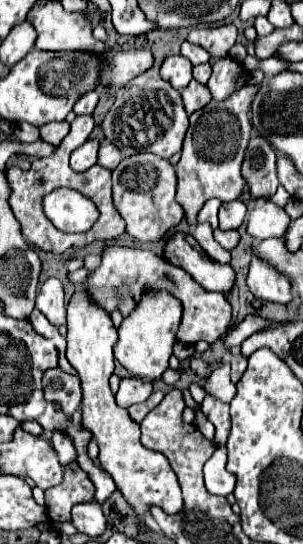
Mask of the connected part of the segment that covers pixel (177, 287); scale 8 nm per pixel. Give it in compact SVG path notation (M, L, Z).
M106 247L102 255L102 265L92 271L92 275L84 281L84 287L92 293L98 305L104 305L104 309L110 309L110 313L114 309L120 309L122 315L128 315L130 309L136 307L144 287L150 287L156 291L164 287L166 291L182 299L184 317L182 317L178 341L186 345L194 345L200 339L212 345L220 337L226 337L226 345L234 347L234 345L240 345L244 339L248 339L252 333L270 327L270 323L264 321L262 317L246 317L232 333L226 335L226 327L230 325L230 303L226 301L226 297L222 293L204 291L184 269L170 265L164 257L158 257L152 251L142 251L132 247Z

